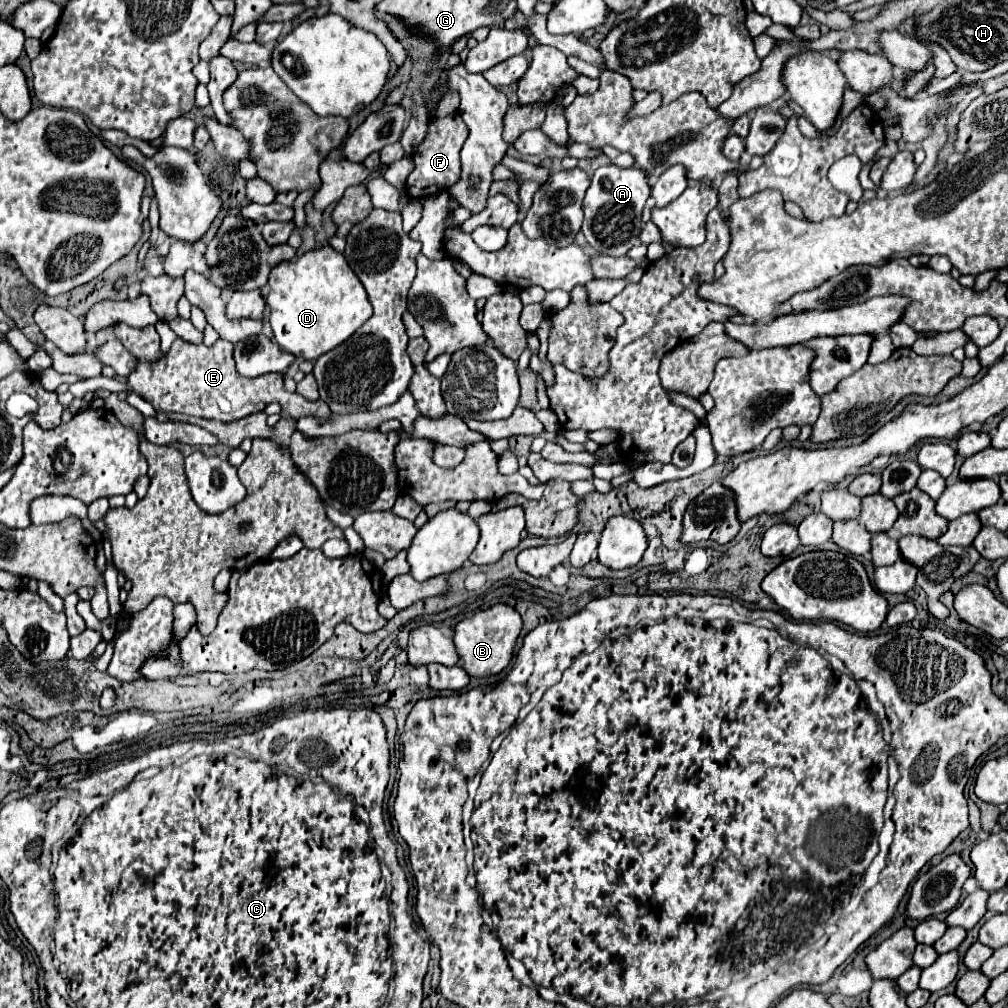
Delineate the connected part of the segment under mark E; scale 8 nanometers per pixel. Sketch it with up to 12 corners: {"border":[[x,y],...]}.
{"border":[[112,329],[134,353],[134,393],[158,411],[236,421],[280,403],[294,419],[324,401],[284,389],[280,373],[240,377],[232,343]]}

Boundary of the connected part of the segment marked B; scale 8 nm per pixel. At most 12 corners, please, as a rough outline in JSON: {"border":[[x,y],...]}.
{"border":[[498,603],[456,625],[462,669],[488,677],[512,659],[522,619]]}

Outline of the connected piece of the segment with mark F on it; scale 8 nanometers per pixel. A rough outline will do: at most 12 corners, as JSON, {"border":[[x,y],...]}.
{"border":[[460,113],[430,119],[412,155],[408,197],[446,191],[460,177],[468,127]]}

